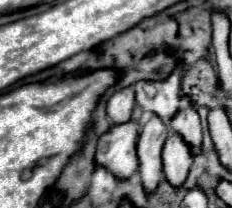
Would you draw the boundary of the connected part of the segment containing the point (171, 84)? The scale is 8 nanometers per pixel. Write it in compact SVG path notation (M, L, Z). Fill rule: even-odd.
M181 67L173 71L173 75L165 81L139 81L135 83L135 93L137 93L137 105L141 111L151 111L157 117L175 117L181 105ZM145 85L151 85L153 91L149 93Z

